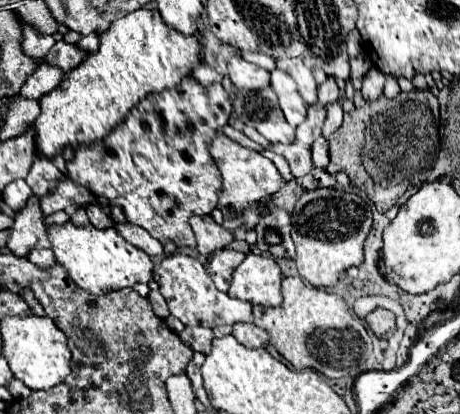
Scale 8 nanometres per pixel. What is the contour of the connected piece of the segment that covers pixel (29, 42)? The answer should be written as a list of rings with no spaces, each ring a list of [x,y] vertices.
[[[20,23],[20,29],[22,29],[20,49],[22,49],[24,55],[28,55],[32,59],[44,57],[50,51],[50,47],[56,43],[52,35],[42,35],[28,23]]]

